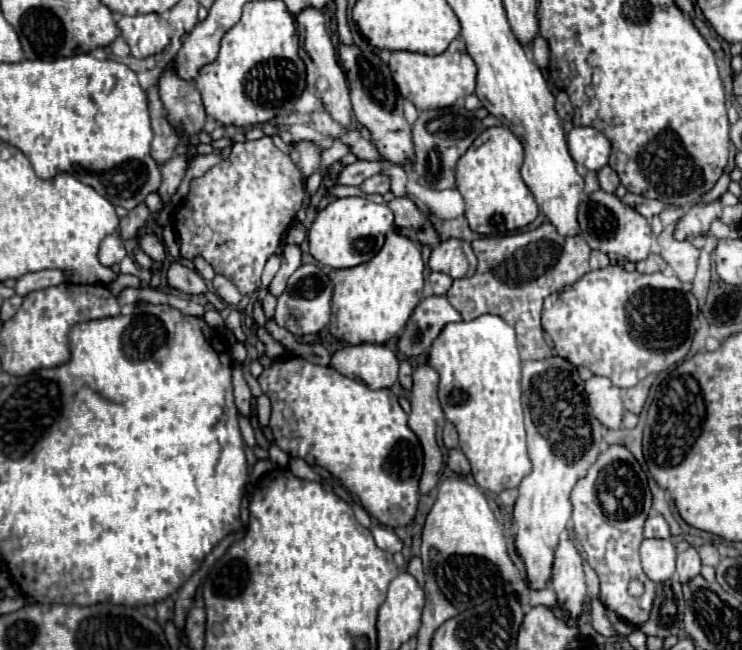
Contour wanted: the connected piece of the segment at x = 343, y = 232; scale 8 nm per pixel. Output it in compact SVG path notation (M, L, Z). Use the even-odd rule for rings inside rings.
M344 197L336 199L324 209L320 209L308 231L310 255L328 267L346 269L370 261L384 245L388 229L394 225L394 215L386 203L376 205L362 197Z

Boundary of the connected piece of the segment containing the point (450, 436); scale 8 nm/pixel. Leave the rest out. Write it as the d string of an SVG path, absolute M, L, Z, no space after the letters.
M446 421L446 425L444 425L442 439L444 439L444 445L446 445L446 449L458 447L458 433L456 433L456 427L454 427L450 421Z

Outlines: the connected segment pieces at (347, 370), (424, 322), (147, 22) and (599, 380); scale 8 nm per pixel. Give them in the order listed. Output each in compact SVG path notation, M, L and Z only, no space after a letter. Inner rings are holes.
M348 345L340 351L334 353L332 357L332 367L356 381L364 381L370 389L384 389L384 387L392 387L398 379L398 359L394 355L392 349L388 349L386 345Z
M444 295L426 297L414 309L404 333L398 339L398 349L408 357L420 357L430 351L430 345L448 323L460 319L460 313L456 313Z
M158 13L134 15L134 17L122 15L118 27L122 31L122 37L126 31L124 39L130 45L134 57L150 57L162 53L174 35L170 23Z
M592 377L586 381L586 393L594 417L608 429L620 429L624 415L622 391L606 377Z

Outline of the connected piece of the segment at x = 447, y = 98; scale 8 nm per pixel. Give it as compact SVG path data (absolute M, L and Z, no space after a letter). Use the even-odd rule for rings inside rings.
M462 37L454 39L450 47L440 55L422 55L412 51L392 51L390 55L390 71L398 85L402 97L412 101L418 111L440 109L452 105L456 99L474 93L476 87L476 65L472 57L466 53Z

